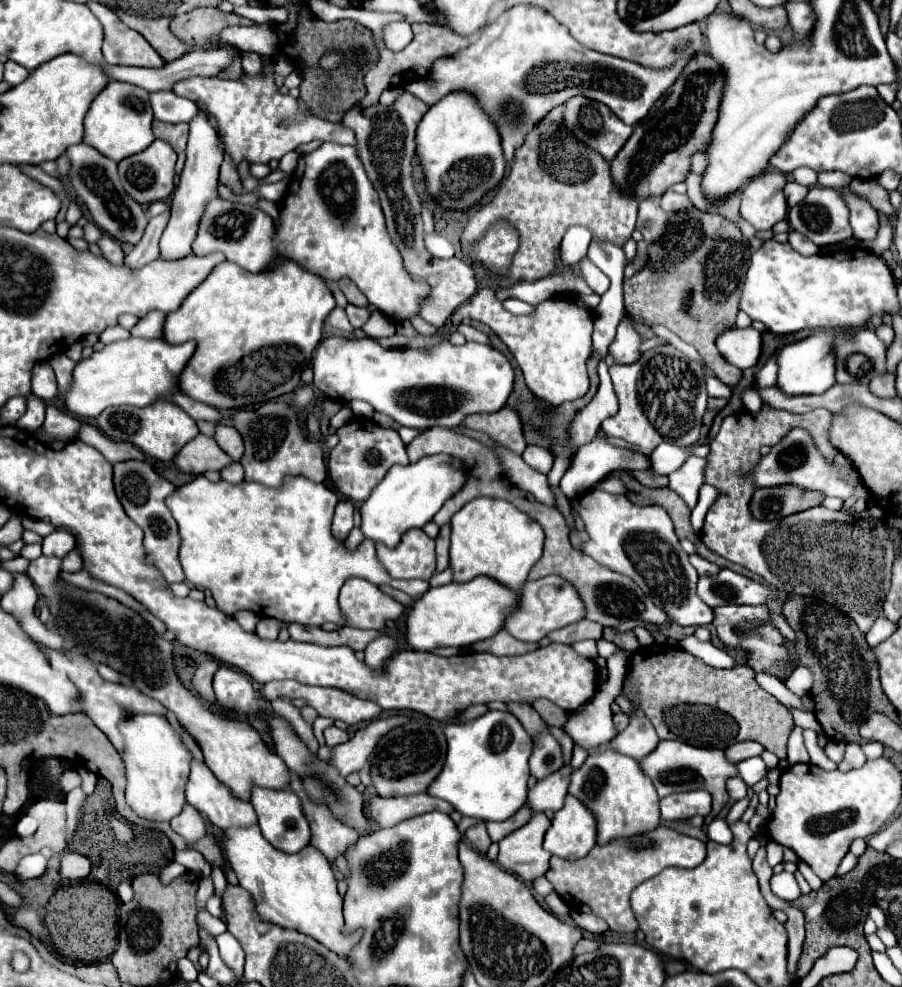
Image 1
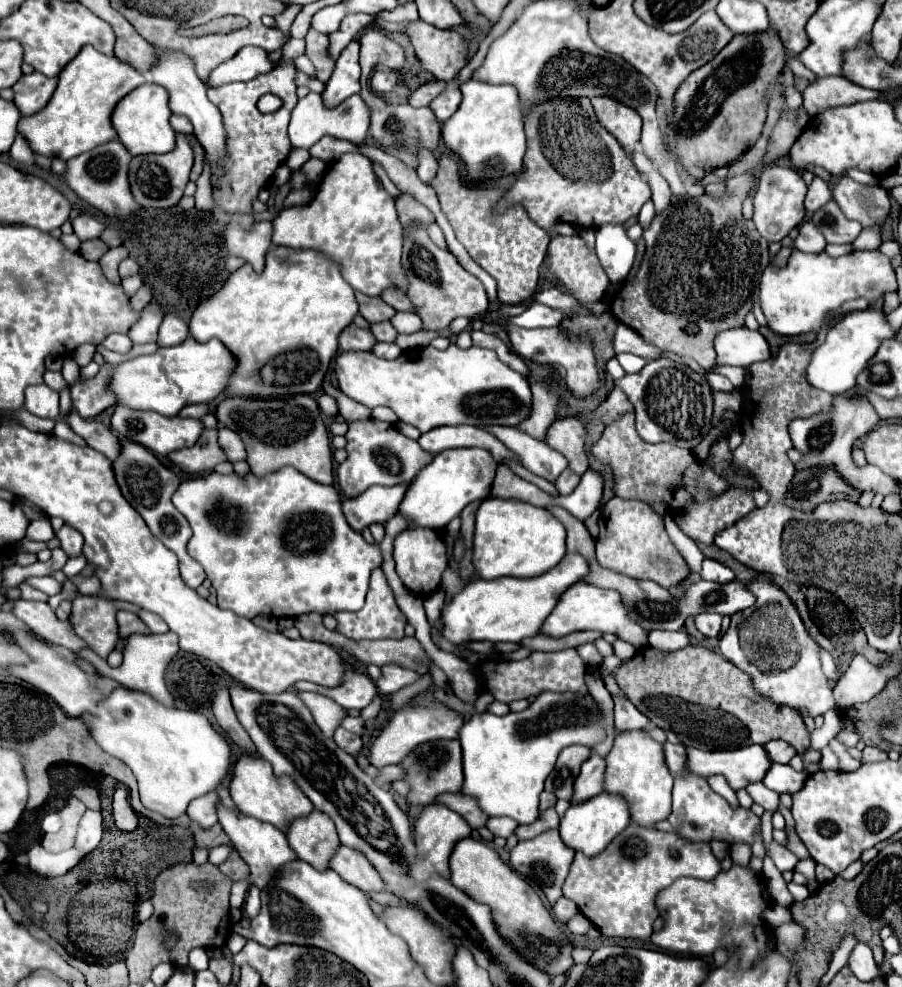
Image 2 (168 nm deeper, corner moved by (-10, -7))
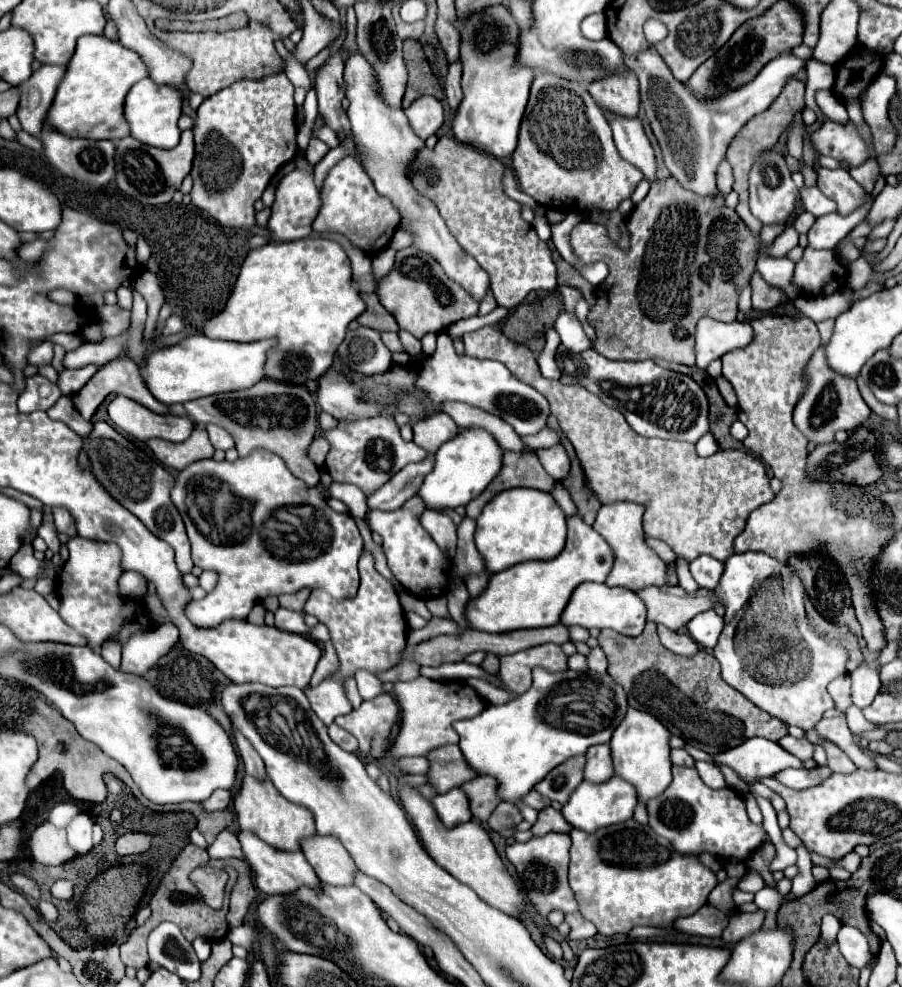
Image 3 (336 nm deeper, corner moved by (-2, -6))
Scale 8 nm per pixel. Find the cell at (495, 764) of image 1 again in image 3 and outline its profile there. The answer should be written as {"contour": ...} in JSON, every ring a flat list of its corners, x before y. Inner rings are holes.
{"contour":[[545,669,533,671,533,685,527,693,517,695,505,705,489,705,483,713,471,719,461,719,453,723,453,729,459,733,459,747,469,763,469,767,477,775,489,775,497,781,497,795,501,801,515,805,523,819,535,823,537,811,523,803,523,797,537,785,553,767,561,765,565,759,573,755,585,755,585,751,599,743,609,743,615,725,621,723,627,711,625,691,613,683,609,675,597,675,593,671,577,673,577,671,563,671,563,673,547,673]]}

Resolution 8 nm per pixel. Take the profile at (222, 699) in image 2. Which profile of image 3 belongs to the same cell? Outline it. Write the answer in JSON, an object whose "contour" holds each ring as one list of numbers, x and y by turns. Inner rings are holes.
{"contour":[[233,729,233,737,235,737,235,745,239,749,239,755,245,763,245,771,257,779,265,779,263,759,257,755,257,751,249,743,249,739,245,739,245,735,241,735,241,731,237,731,237,729]]}

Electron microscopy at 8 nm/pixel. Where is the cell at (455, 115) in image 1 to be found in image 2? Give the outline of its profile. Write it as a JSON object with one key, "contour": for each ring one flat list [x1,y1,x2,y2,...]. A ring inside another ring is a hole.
{"contour":[[467,80,461,84,463,102,459,110,443,124,445,144,465,160,471,182,489,182,499,176,521,170,525,156,525,132,523,132,523,104,517,90,511,84,487,84,479,80]]}

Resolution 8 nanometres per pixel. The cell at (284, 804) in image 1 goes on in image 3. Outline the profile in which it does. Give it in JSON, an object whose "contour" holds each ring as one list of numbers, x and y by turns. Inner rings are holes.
{"contour":[[311,835,301,839,301,851,305,859,311,863,311,867,317,871,317,877,329,885,351,885,353,883,353,873,357,871,353,859,345,851,345,847,337,841,333,835]]}

